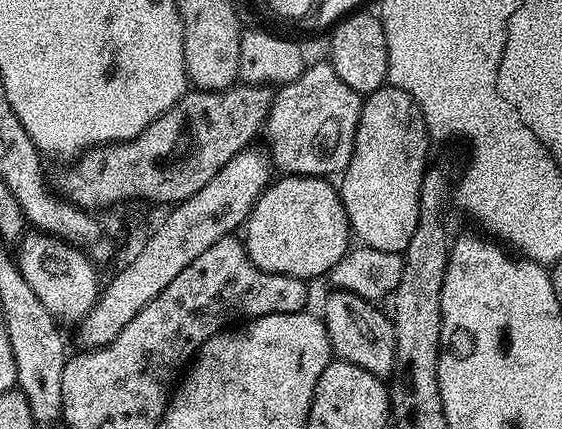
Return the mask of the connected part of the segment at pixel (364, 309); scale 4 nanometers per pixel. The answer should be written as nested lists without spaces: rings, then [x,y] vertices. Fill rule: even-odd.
[[[335,289],[323,301],[321,316],[327,334],[331,340],[331,352],[340,361],[348,361],[365,371],[369,371],[374,377],[387,379],[394,374],[395,364],[395,322],[379,310],[380,306],[373,301],[366,301],[361,295],[353,295],[344,289]]]

